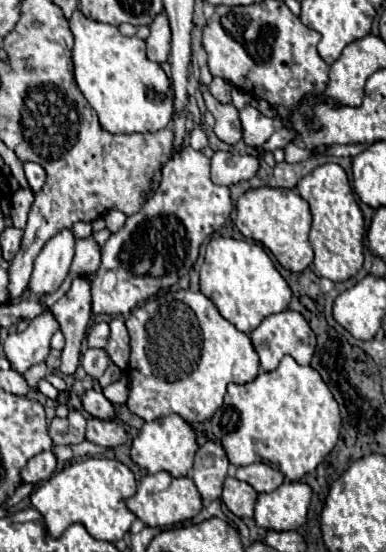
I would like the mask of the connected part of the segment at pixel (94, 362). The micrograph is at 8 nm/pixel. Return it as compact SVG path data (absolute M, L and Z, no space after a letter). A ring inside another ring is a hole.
M89 348L85 354L83 354L83 358L81 358L81 366L83 366L83 370L91 376L91 378L95 378L95 380L99 380L101 376L103 376L103 372L105 372L105 368L109 366L109 356L107 356L107 352L105 350L95 350L95 348Z

